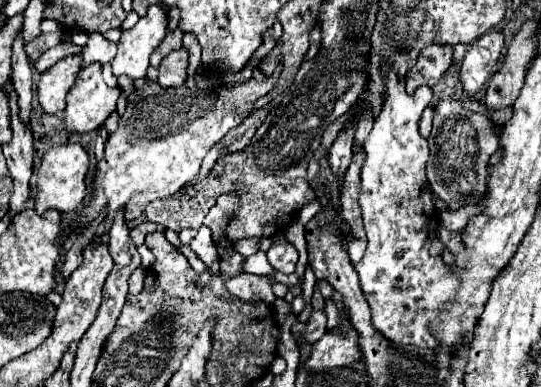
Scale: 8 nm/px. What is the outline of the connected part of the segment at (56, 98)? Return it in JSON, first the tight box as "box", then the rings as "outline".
{"box":[38,56,80,116],"outline":[[[66,56],[58,60],[52,68],[42,72],[38,82],[38,102],[46,114],[62,116],[66,106],[66,94],[72,88],[80,66],[80,56]]]}

